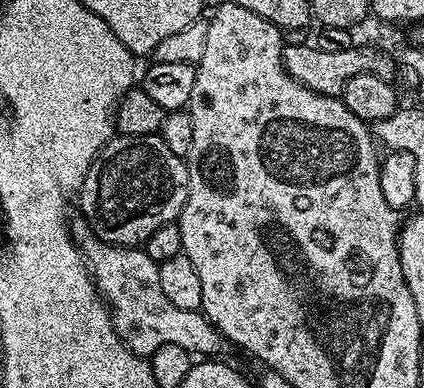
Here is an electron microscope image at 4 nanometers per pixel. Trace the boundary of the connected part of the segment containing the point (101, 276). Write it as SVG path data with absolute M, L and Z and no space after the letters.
M82 219L73 222L72 236L92 270L101 300L110 310L114 330L133 353L149 359L157 349L164 347L164 343L176 343L176 347L184 347L195 354L202 353L198 355L206 359L214 359L221 354L218 352L222 348L227 348L226 338L205 313L197 309L184 311L184 307L174 306L165 297L160 288L159 262L148 259L145 248L110 245L95 237L94 230Z

